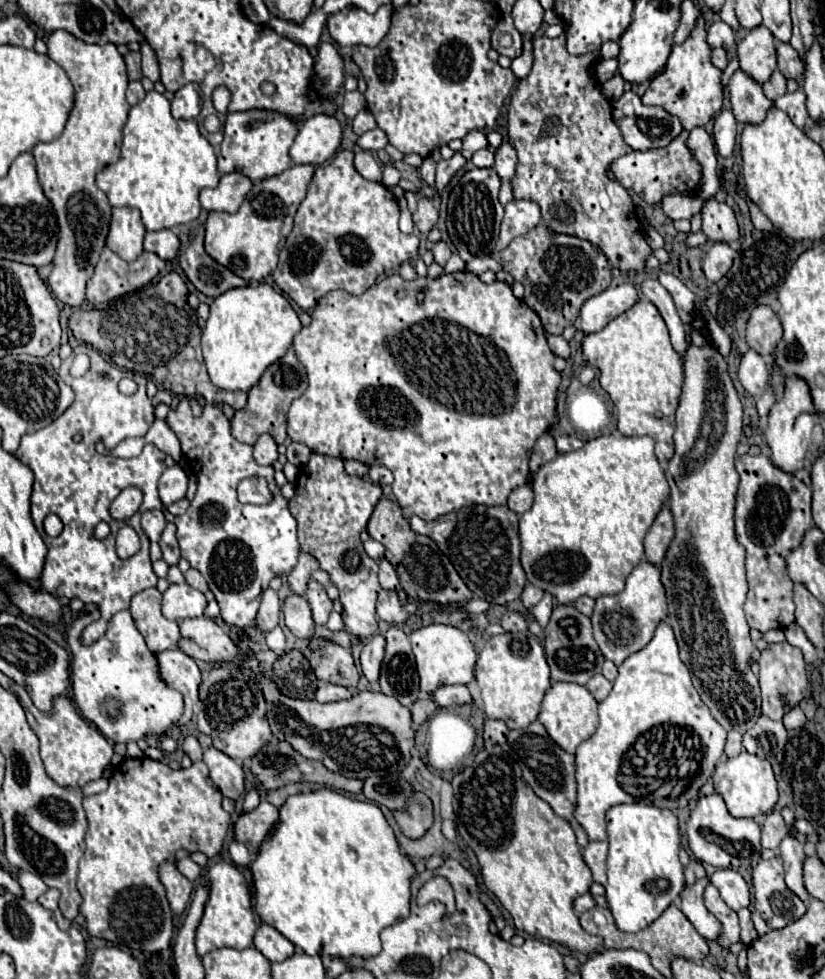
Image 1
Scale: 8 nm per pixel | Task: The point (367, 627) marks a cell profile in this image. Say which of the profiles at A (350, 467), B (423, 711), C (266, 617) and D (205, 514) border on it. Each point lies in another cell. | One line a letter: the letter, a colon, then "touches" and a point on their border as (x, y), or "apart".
A: touches (347, 473)
B: apart
C: apart
D: touches (296, 526)

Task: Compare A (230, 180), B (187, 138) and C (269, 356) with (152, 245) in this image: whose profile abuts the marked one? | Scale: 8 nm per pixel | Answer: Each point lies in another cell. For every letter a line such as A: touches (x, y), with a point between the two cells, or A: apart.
A: apart
B: touches (161, 229)
C: apart

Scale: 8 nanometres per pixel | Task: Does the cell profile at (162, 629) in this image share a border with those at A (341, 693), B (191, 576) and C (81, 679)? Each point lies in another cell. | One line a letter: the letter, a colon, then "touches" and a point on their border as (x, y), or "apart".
A: apart
B: apart
C: touches (141, 632)

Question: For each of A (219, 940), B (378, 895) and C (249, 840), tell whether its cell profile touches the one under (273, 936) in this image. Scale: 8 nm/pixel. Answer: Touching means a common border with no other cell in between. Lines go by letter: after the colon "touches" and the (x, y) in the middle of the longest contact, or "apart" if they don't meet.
A: touches (253, 935)
B: touches (281, 933)
C: apart

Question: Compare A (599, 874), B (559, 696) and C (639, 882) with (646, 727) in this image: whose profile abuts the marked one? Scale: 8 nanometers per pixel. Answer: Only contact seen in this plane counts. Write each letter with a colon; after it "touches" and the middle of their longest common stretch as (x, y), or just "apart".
A: touches (597, 840)
B: touches (595, 729)
C: touches (633, 802)

